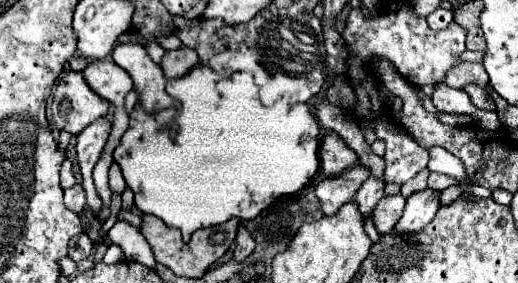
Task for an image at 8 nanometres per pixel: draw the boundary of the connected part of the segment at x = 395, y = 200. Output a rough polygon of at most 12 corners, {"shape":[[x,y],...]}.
{"shape":[[383,196],[373,212],[379,234],[389,234],[401,218],[405,198]]}

